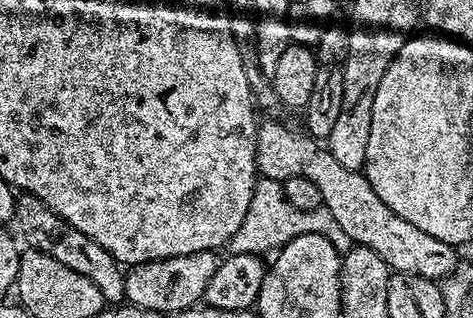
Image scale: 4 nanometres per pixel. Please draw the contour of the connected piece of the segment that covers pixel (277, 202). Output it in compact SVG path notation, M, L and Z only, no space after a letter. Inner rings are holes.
M261 179L253 189L251 207L247 207L247 215L243 215L243 223L229 240L227 249L229 253L272 254L291 243L296 236L308 233L327 238L340 255L348 253L353 246L350 236L325 206L322 205L315 211L299 211L299 207L291 207L291 203L287 203L282 182Z

